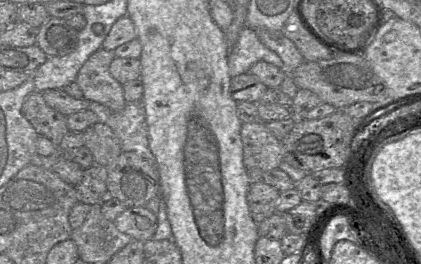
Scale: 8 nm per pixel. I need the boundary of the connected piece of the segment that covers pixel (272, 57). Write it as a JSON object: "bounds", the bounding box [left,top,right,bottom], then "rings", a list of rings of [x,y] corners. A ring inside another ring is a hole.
{"bounds":[228,27,284,77],"rings":[[[250,27],[241,30],[237,42],[231,46],[228,55],[230,77],[247,73],[256,63],[264,61],[284,69],[281,58],[267,48]]]}

